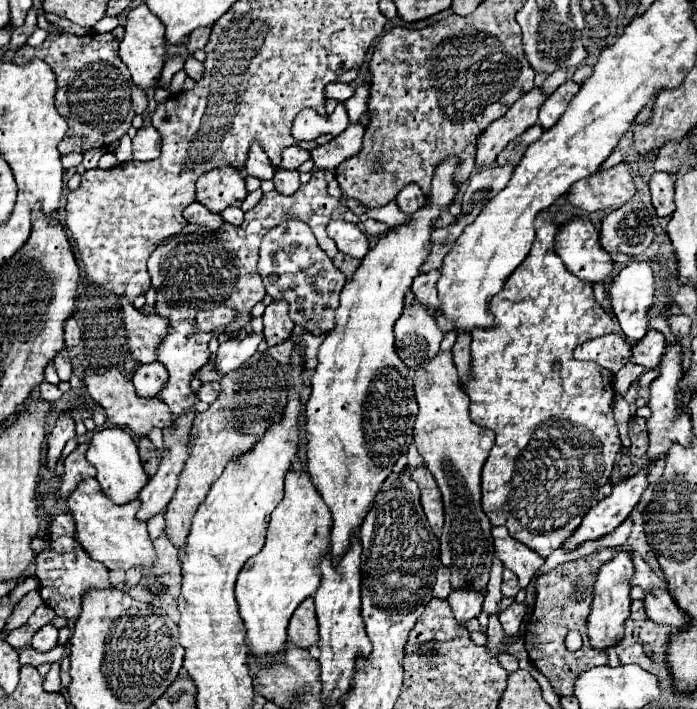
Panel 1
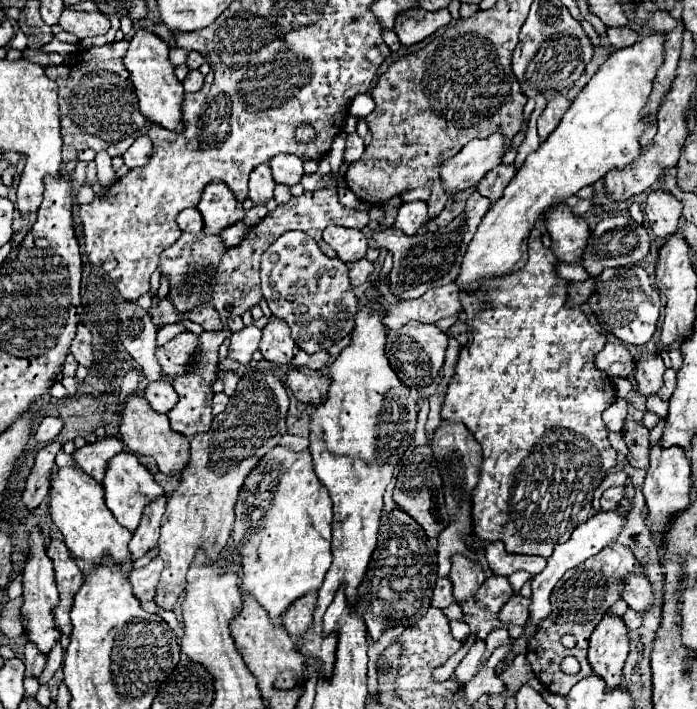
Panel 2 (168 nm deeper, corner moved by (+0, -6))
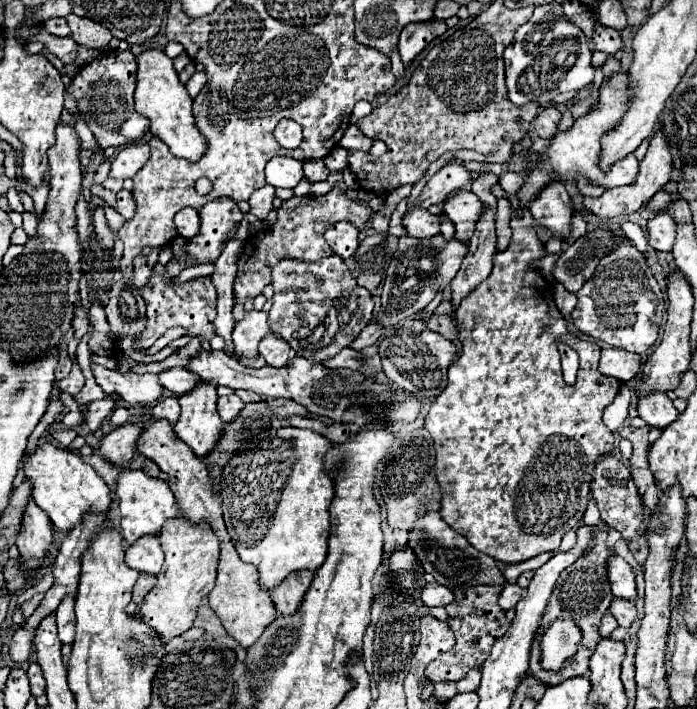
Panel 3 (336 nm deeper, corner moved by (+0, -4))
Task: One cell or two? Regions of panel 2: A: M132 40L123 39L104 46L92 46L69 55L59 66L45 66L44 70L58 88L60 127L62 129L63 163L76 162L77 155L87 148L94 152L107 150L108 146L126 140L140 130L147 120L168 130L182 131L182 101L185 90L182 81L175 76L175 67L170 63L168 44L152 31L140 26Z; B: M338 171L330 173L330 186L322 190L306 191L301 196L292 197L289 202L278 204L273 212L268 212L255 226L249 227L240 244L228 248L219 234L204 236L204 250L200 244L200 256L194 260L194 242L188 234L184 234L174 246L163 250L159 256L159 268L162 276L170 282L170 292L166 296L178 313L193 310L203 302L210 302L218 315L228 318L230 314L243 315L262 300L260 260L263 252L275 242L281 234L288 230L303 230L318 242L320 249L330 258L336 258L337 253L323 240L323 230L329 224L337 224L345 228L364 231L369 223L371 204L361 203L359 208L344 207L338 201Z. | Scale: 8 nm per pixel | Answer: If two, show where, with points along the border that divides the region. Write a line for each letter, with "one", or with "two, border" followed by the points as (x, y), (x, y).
A: two, border (129, 42), (122, 56), (122, 62), (135, 91), (138, 109), (147, 119)
B: one

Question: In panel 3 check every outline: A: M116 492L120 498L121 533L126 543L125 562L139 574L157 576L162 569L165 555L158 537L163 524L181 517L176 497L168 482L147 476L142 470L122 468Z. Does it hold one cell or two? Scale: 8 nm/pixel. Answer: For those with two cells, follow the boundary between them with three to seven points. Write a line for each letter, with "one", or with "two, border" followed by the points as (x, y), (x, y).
A: two, border (157, 537), (155, 535), (143, 535), (133, 543), (126, 545)

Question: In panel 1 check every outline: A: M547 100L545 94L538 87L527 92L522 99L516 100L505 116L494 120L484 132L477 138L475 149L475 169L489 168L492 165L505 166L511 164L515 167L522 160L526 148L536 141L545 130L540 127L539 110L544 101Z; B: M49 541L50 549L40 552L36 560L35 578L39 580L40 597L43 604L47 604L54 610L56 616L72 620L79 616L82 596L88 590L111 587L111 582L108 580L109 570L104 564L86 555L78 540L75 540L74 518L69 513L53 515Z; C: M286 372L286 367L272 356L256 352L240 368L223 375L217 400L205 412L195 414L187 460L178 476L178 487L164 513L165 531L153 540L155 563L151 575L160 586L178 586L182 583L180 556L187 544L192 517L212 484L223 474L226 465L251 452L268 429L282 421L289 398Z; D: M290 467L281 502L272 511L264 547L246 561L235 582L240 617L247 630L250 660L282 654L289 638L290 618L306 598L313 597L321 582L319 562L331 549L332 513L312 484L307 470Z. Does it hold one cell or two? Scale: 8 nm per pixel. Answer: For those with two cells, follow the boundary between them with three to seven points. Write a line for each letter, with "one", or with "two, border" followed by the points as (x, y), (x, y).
A: two, border (537, 123), (534, 123), (514, 137), (497, 154), (496, 163)
B: one
C: two, border (164, 532), (164, 535), (180, 555)
D: one

